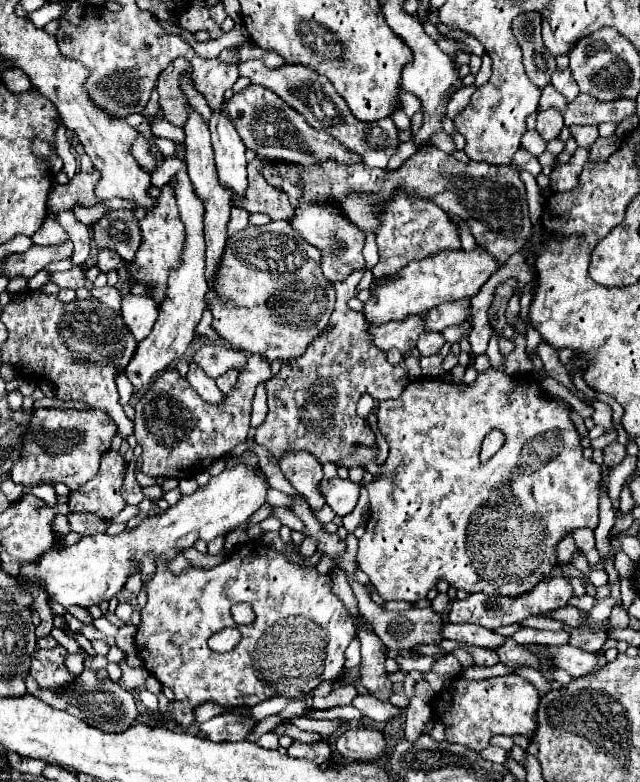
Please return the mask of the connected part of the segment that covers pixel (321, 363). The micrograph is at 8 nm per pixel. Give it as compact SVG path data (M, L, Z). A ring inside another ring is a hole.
M356 271L352 277L344 279L342 283L330 283L336 291L336 307L328 323L328 331L324 335L318 335L310 345L308 351L296 359L292 367L282 367L280 373L276 373L268 385L268 415L264 423L256 429L256 443L260 443L266 451L272 453L272 457L280 463L284 453L288 451L306 451L312 453L320 463L338 463L342 457L354 453L356 445L372 445L376 435L368 427L368 423L356 415L356 403L360 395L368 393L378 401L384 399L396 399L404 391L404 387L410 383L408 373L400 365L390 365L386 359L386 351L378 349L372 343L372 337L368 333L368 323L362 313L348 307L348 299L356 295L356 287L362 279L364 271Z

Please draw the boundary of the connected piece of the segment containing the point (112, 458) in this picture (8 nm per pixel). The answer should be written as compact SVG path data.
M116 451L104 453L98 475L92 477L84 487L78 487L70 493L68 507L74 513L94 513L102 519L118 515L126 503L120 495L122 487L122 469L124 457Z

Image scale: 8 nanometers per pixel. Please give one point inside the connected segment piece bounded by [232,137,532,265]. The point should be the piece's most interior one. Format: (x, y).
(492, 201)

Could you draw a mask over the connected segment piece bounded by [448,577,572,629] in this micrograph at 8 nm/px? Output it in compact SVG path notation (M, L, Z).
M550 577L540 581L532 591L526 591L518 597L502 597L502 595L486 595L486 593L472 593L462 601L454 601L452 609L448 613L450 623L476 623L488 629L498 629L510 623L520 623L528 617L534 615L544 615L550 613L558 607L568 605L572 597L572 587L568 585L568 581L564 577Z

